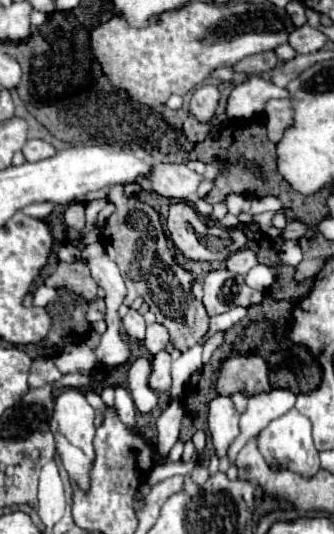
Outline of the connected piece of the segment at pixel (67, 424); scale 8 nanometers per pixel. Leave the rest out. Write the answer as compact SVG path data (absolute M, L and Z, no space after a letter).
M72 388L72 390L62 390L56 396L56 404L54 404L54 414L50 420L50 430L56 438L56 450L62 456L62 464L68 470L70 478L82 488L88 490L90 484L90 468L92 468L92 460L94 460L94 448L92 448L92 438L96 432L94 426L94 408L86 402L84 392Z

